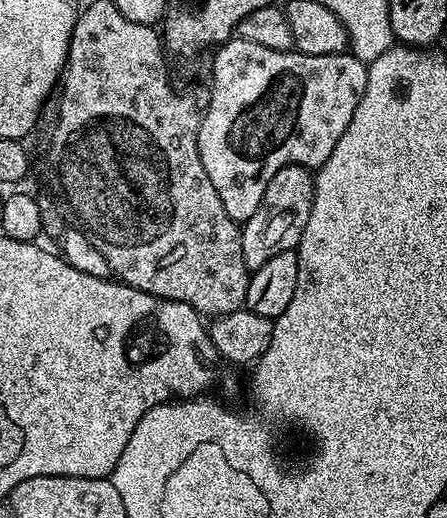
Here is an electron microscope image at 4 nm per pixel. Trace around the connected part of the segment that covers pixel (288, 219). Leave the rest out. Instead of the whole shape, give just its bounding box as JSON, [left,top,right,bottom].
[242,163,316,272]

